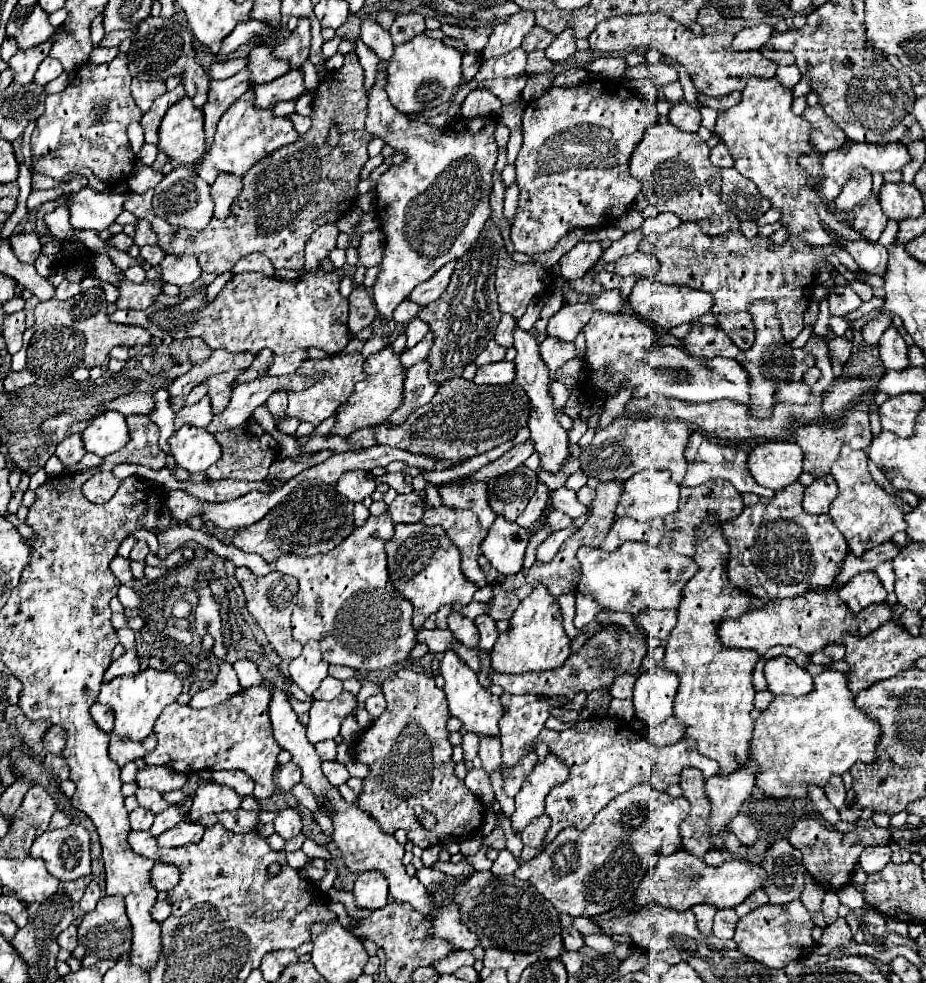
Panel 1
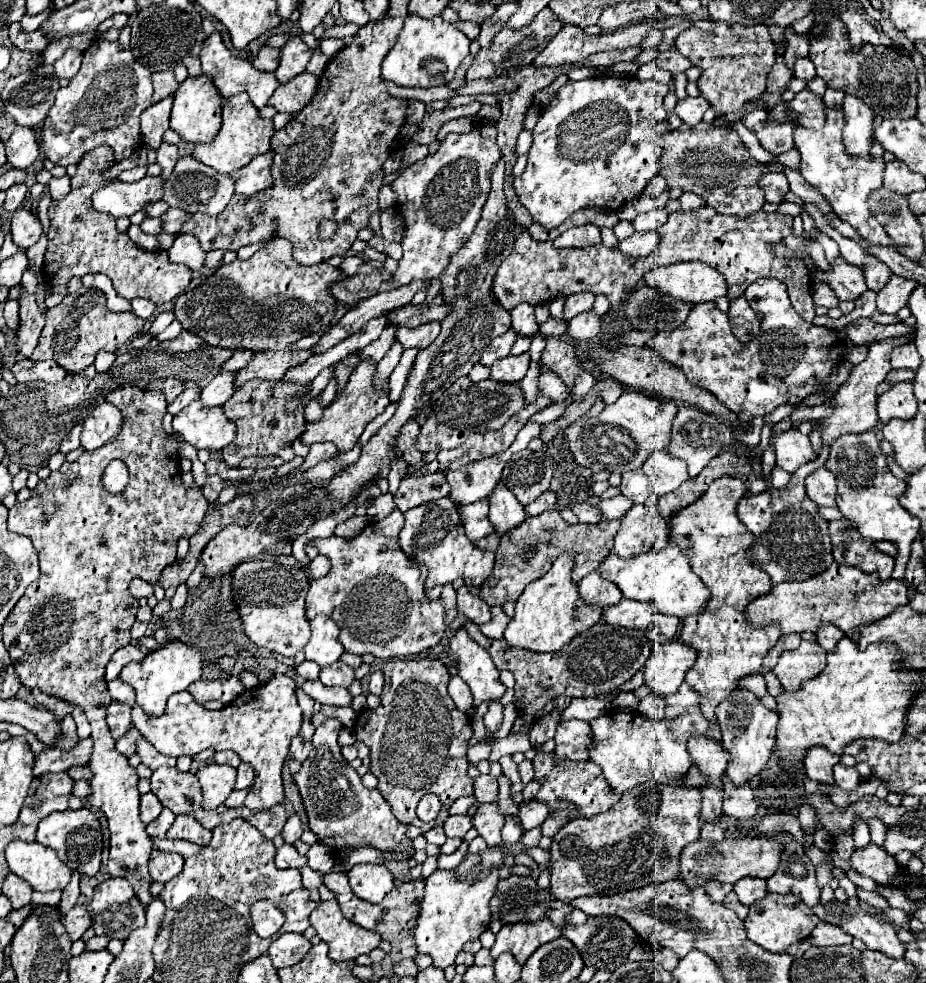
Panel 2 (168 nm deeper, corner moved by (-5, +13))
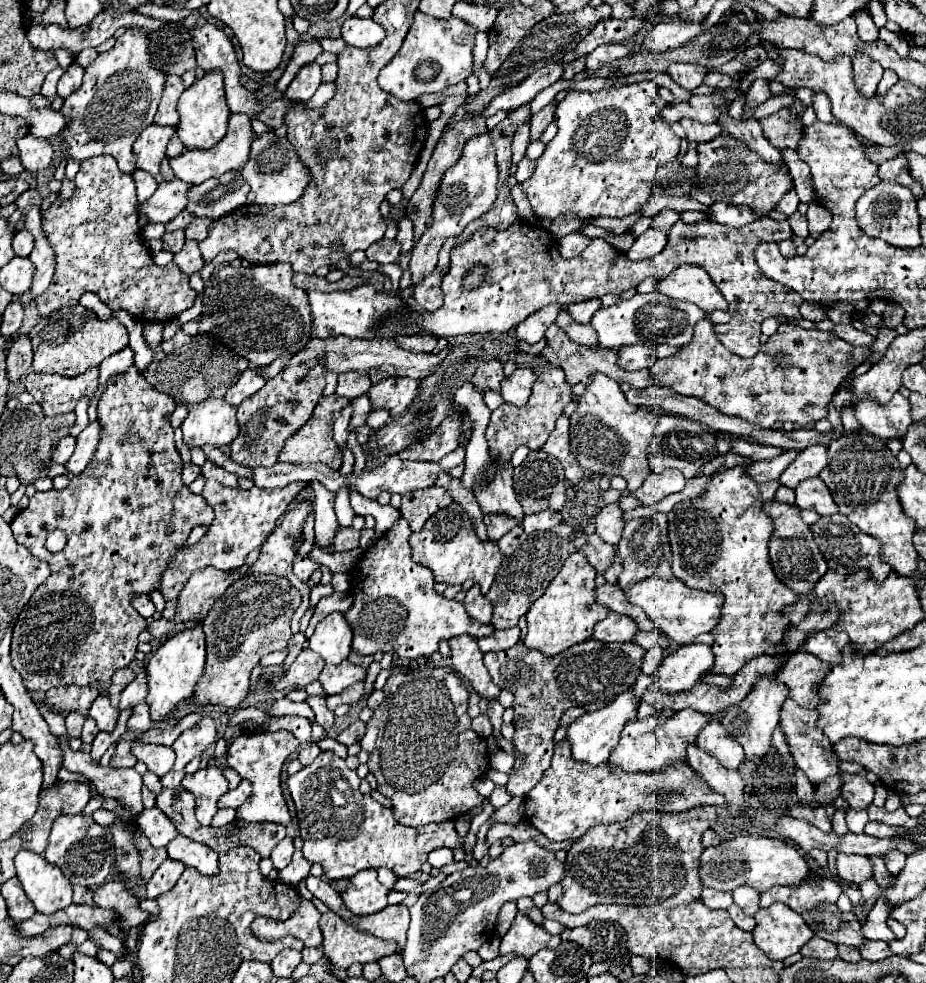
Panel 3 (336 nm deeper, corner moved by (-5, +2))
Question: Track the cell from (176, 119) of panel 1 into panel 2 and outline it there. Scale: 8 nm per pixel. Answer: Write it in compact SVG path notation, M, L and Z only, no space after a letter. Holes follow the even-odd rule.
M188 76L178 92L174 94L174 106L172 106L172 116L170 116L170 128L176 130L182 140L198 144L198 142L210 142L222 126L222 96L212 84L210 76Z

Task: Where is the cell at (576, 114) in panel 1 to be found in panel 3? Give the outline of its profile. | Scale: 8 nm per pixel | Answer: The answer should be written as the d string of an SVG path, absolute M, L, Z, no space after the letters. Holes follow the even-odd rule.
M654 81L596 93L568 91L554 113L558 133L536 161L532 177L522 183L536 217L550 221L562 215L626 217L642 211L652 195L656 173L680 151L680 137L660 119L664 105Z

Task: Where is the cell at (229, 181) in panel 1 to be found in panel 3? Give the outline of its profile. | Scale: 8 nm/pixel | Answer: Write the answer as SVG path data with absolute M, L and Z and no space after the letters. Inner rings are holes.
M266 133L252 143L252 157L242 167L242 179L250 185L248 193L248 205L286 205L294 203L304 187L308 185L310 173L308 169L300 163L294 147L286 141L286 137L278 137L276 133Z

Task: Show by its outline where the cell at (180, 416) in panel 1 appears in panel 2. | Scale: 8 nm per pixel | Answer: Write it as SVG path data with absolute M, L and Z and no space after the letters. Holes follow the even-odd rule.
M222 372L218 374L200 394L202 402L206 406L222 406L230 400L230 396L236 392L236 372Z

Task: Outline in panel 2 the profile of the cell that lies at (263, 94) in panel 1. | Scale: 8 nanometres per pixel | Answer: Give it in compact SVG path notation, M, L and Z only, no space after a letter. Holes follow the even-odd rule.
M214 30L202 44L202 52L200 52L200 60L202 60L202 72L212 76L216 88L220 90L220 94L224 98L230 98L234 94L240 94L240 92L246 92L248 98L252 100L252 104L256 108L262 108L266 106L268 98L274 94L276 86L280 86L280 82L274 78L272 72L260 72L256 70L248 60L242 60L242 58L236 58L232 56L232 52L224 46L222 42L222 36L218 30Z

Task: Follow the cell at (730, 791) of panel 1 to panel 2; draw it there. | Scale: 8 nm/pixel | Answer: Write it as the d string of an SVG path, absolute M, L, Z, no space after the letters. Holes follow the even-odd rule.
M736 690L732 696L720 702L716 708L716 718L722 728L722 744L730 754L726 774L734 784L744 784L752 776L760 774L766 768L766 762L776 746L776 726L778 716L776 712L762 706L760 698L748 690Z

